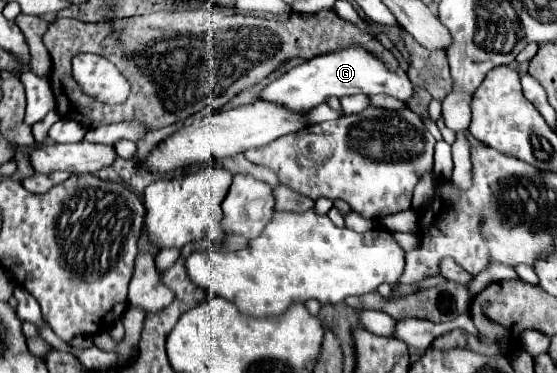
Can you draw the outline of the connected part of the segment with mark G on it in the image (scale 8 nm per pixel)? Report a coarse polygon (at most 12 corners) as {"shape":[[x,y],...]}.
{"shape":[[359,45],[313,57],[281,75],[261,99],[309,111],[331,95],[413,85]]}

